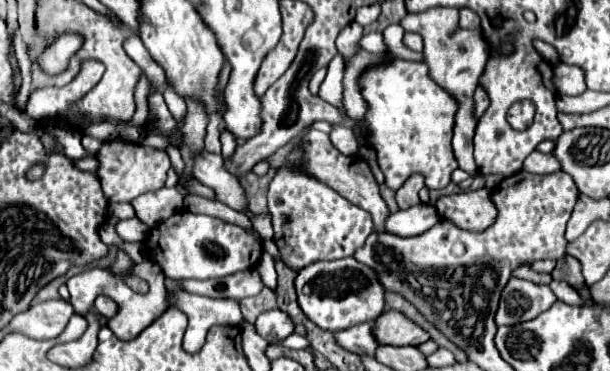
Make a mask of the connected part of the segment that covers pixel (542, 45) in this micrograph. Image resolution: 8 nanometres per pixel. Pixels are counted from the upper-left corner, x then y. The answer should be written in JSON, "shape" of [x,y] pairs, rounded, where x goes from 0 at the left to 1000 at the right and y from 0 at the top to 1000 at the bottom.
{"shape":[[[877,105],[874,127],[877,127],[877,132],[880,132],[880,143],[887,143],[887,154],[893,154],[897,164],[903,164],[903,170],[916,170],[913,137],[910,137],[900,116],[893,116],[893,111],[887,111],[887,105]]]}

